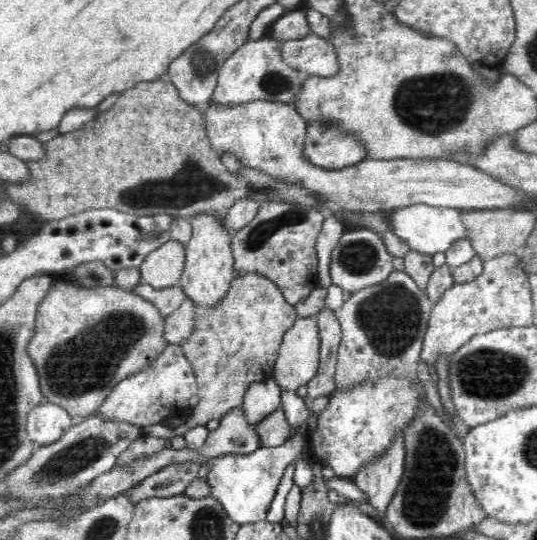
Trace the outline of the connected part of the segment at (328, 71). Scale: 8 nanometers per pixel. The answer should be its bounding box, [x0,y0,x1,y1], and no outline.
[282,34,340,78]

